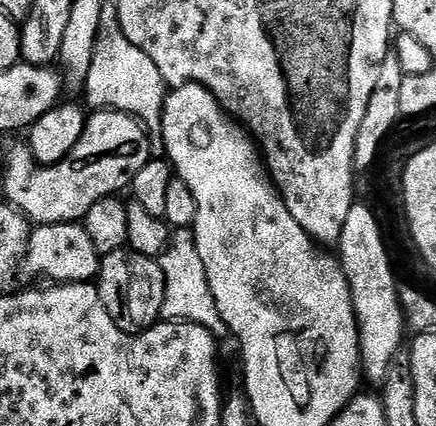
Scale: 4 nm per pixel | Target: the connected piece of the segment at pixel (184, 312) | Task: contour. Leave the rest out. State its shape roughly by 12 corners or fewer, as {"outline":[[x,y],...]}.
{"outline":[[192,228],[160,258],[165,321],[187,321],[218,343],[229,328],[215,307]]}

